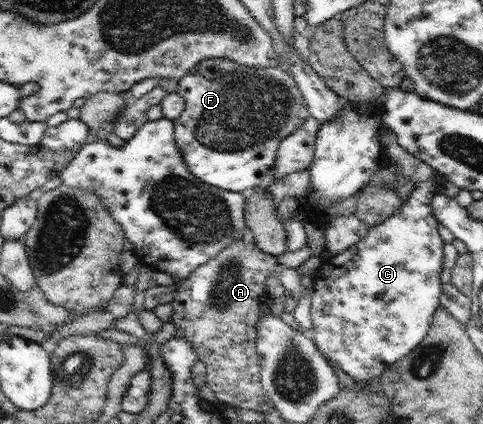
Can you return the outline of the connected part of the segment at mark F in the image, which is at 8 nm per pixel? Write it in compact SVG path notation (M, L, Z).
M240 65L234 73L219 80L188 74L178 81L177 93L185 100L185 109L173 120L173 124L176 144L181 150L185 167L206 184L243 194L274 180L279 144L310 116L293 77L280 65L267 70L266 67Z

